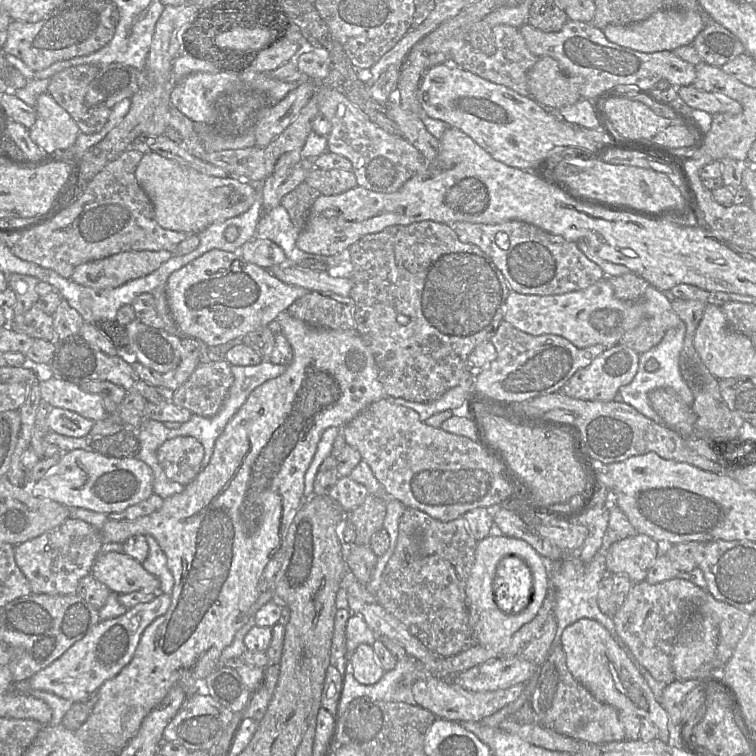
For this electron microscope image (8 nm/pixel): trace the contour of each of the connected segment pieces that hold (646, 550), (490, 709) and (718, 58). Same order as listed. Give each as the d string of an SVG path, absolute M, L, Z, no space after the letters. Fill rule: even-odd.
M636 534L610 545L606 554L607 574L628 577L633 583L645 581L649 569L662 553L662 544L645 534Z
M427 676L412 685L412 693L417 705L433 712L436 717L451 721L480 721L514 702L524 691L525 684L491 691L470 691L436 676Z
M711 19L695 37L692 45L704 63L715 67L721 67L745 53L739 38Z

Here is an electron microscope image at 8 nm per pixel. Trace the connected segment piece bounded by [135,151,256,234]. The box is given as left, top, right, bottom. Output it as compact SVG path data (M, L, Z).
M153 151L143 154L135 178L153 205L157 223L164 229L188 234L198 234L214 223L239 216L256 199L256 192L248 181L238 177L208 176Z

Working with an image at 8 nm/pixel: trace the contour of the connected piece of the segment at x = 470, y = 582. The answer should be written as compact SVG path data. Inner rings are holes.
M489 535L477 542L474 564L466 583L465 593L469 612L473 644L493 644L509 641L523 625L532 621L546 598L549 590L548 565L544 558L527 542L507 536ZM506 556L517 556L529 566L533 576L533 596L526 609L517 614L506 614L495 602L493 580L499 561Z

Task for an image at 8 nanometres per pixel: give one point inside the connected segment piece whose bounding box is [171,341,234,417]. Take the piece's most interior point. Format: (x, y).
(203, 394)

